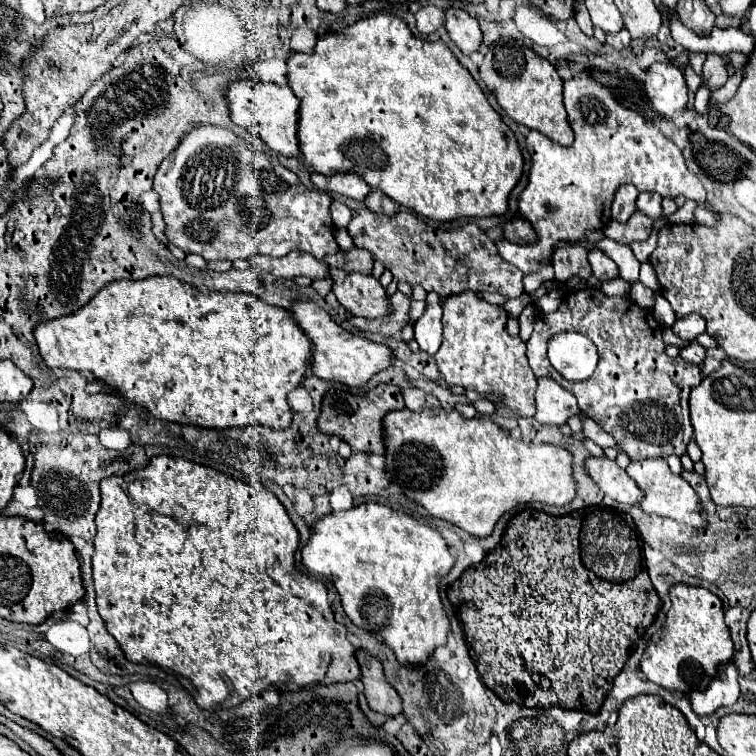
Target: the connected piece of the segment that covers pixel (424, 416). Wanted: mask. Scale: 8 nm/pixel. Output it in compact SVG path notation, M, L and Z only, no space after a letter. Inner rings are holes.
M403 408L403 410L395 410L395 412L389 412L385 418L383 418L383 434L385 434L385 472L389 476L389 480L393 484L399 484L403 494L411 500L415 500L417 504L421 504L431 516L435 518L441 518L441 520L447 520L455 526L459 526L461 530L473 534L473 536L479 536L479 538L485 538L485 536L491 536L493 530L495 530L495 524L499 522L499 518L509 512L511 508L519 506L519 504L525 504L527 500L529 502L541 502L541 504L549 504L549 506L565 506L567 502L571 502L575 498L575 482L573 482L573 476L571 476L571 454L565 450L565 448L557 448L557 446L551 446L551 444L525 444L521 440L515 440L511 438L509 434L505 434L495 422L491 422L489 418L483 418L483 420L477 420L477 418L463 418L457 410L443 410L443 408L423 408L421 412L413 412L409 408Z

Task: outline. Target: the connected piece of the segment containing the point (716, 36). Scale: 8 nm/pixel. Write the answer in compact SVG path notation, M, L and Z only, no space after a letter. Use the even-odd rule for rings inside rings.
M671 16L671 36L677 44L691 52L715 52L715 54L727 54L727 52L743 52L751 54L755 46L755 38L751 34L745 34L741 28L713 28L713 34L709 36L697 36L689 28L685 28L677 16Z

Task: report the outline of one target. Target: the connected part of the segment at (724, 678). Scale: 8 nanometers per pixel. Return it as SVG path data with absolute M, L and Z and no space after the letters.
M733 662L721 666L717 678L713 678L713 682L705 692L689 694L693 712L699 718L711 716L721 706L735 704L737 698L739 698L739 684L737 684L737 668Z

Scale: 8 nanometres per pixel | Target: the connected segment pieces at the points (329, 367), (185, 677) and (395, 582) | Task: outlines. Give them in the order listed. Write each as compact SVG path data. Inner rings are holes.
M295 300L291 302L291 316L293 322L305 332L311 340L311 370L315 376L325 380L343 382L347 386L363 386L373 374L391 366L391 350L383 344L371 342L363 336L351 334L349 330L337 326L331 316L313 302Z
M157 456L153 458L143 470L137 470L133 474L127 474L127 476L117 476L117 478L109 478L105 482L101 482L101 508L95 516L95 524L97 524L97 534L95 534L95 554L93 554L93 584L95 584L95 592L97 592L97 608L99 608L99 614L101 618L105 620L105 626L107 626L107 632L119 642L125 658L129 662L135 662L135 664L153 664L153 666L159 666L159 668L165 668L165 670L171 670L177 680L187 688L187 692L193 694L195 702L199 708L203 710L215 710L217 706L221 706L227 698L229 698L229 706L237 706L237 704L243 704L247 702L249 698L253 696L259 696L263 694L265 690L277 690L277 692L297 692L297 690L303 690L305 686L319 686L319 684L333 684L333 682L353 682L357 680L361 674L359 674L359 666L353 658L355 654L355 648L353 644L347 640L347 628L345 624L337 622L333 612L331 612L331 606L329 606L329 600L327 600L327 588L325 584L309 578L309 576L303 576L297 568L295 568L295 562L293 562L293 556L295 556L295 550L299 546L299 532L297 528L293 526L291 518L287 516L287 510L281 506L281 502L277 500L277 496L273 492L269 492L267 488L263 488L261 484L247 484L247 482L239 482L239 480L233 480L233 478L225 478L225 474L217 474L215 470L211 468L205 468L205 466L197 466L193 462L187 462L187 460L181 460L181 458L167 458L167 456Z
M367 502L347 512L333 512L323 516L313 526L311 540L301 550L301 560L311 574L333 582L341 596L341 606L351 622L361 628L373 628L373 632L393 650L399 664L419 666L427 662L439 646L447 644L451 622L443 610L437 584L439 578L451 570L455 558L451 556L445 538L437 530L417 522L403 512Z

